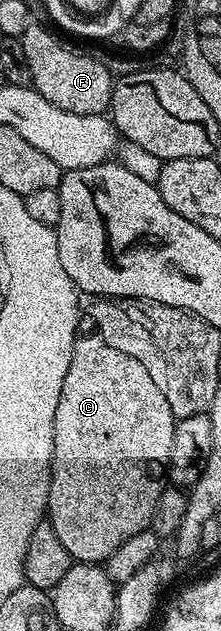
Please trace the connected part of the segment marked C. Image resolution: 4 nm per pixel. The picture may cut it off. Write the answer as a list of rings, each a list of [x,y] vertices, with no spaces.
[[[92,332],[85,336],[77,337],[74,344],[74,352],[70,360],[70,368],[66,372],[66,380],[62,380],[62,392],[58,400],[58,408],[54,412],[54,452],[52,453],[52,483],[48,489],[47,521],[52,523],[54,532],[58,532],[58,540],[70,552],[70,556],[77,562],[103,563],[113,552],[130,536],[149,529],[152,517],[156,511],[156,505],[160,494],[166,488],[166,475],[168,461],[170,460],[170,444],[174,444],[174,428],[178,419],[173,416],[170,404],[154,384],[150,372],[143,367],[133,356],[118,352],[110,348],[106,340],[98,332]]]

